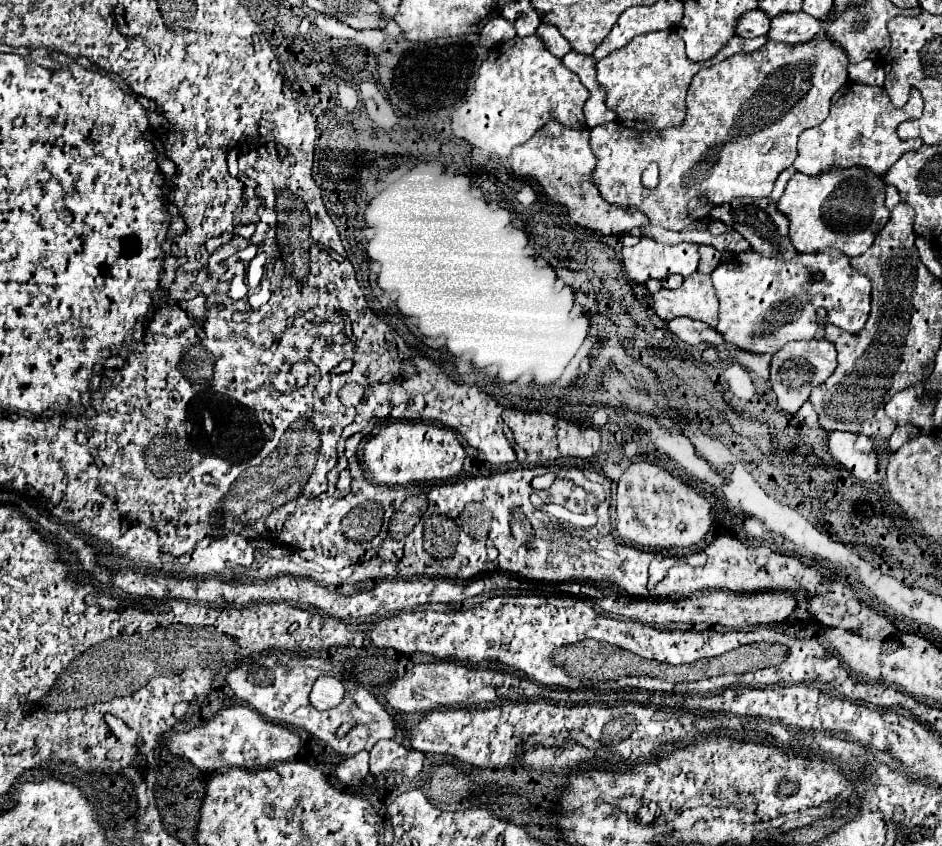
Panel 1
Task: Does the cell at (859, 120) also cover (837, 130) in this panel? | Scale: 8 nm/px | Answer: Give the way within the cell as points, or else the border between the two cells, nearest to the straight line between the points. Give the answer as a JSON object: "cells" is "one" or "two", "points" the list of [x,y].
{"cells":"one","points":[[843,122]]}

